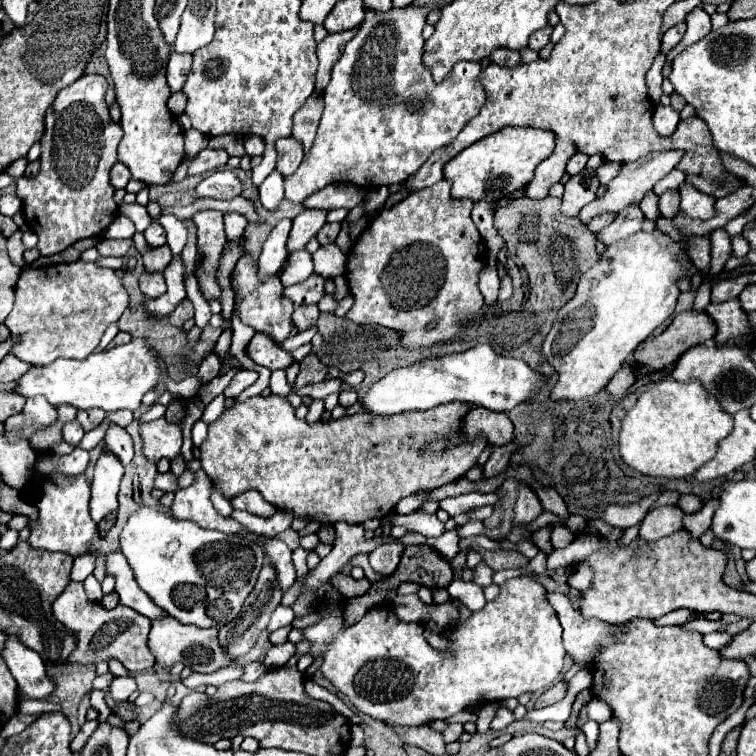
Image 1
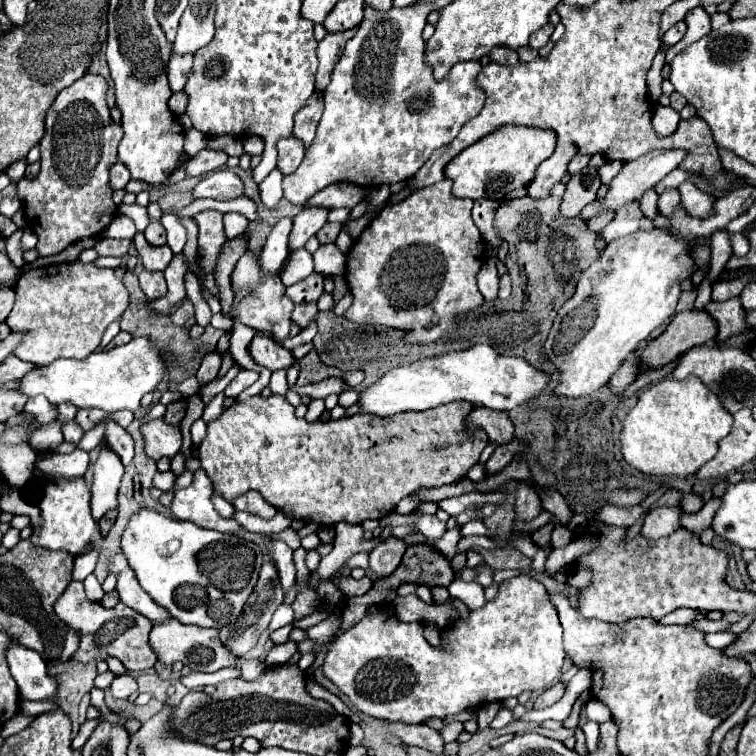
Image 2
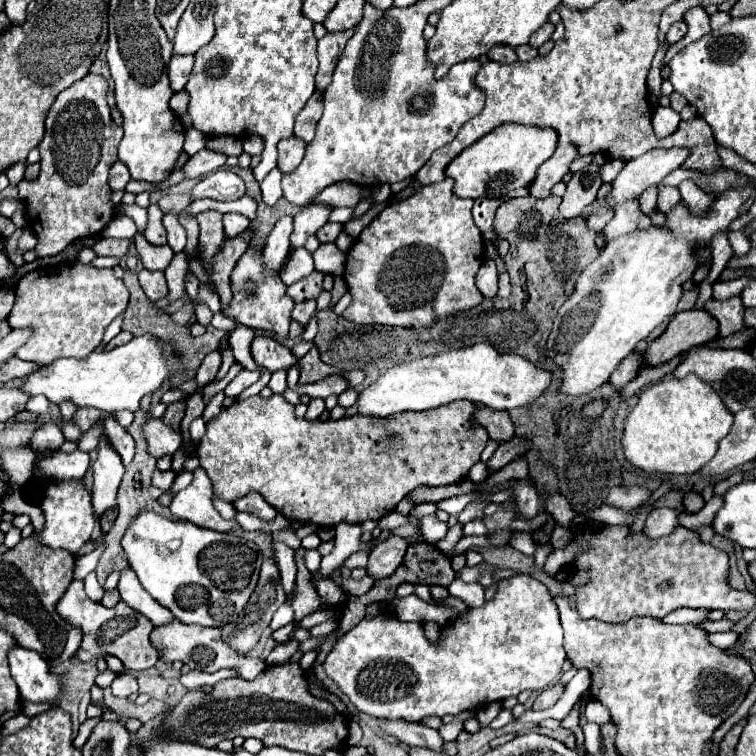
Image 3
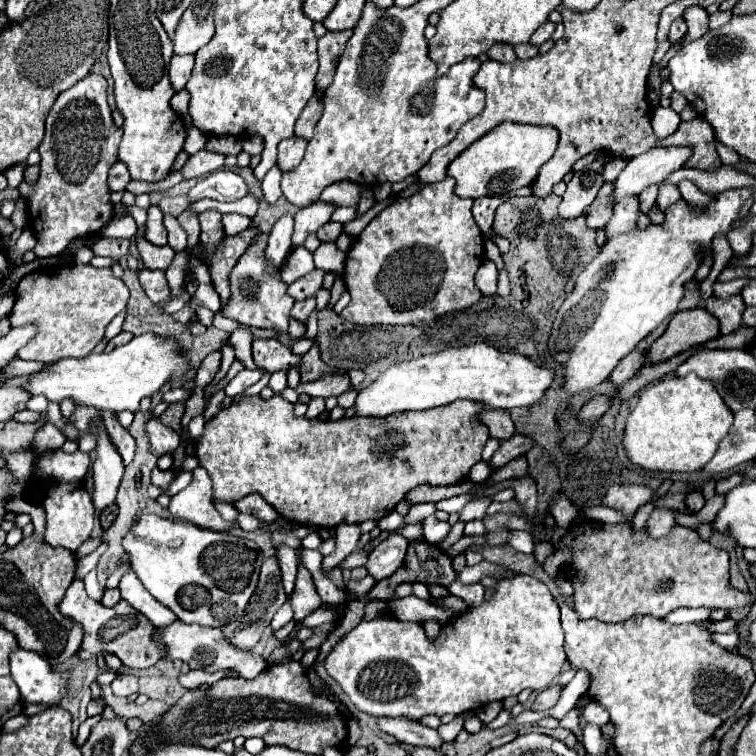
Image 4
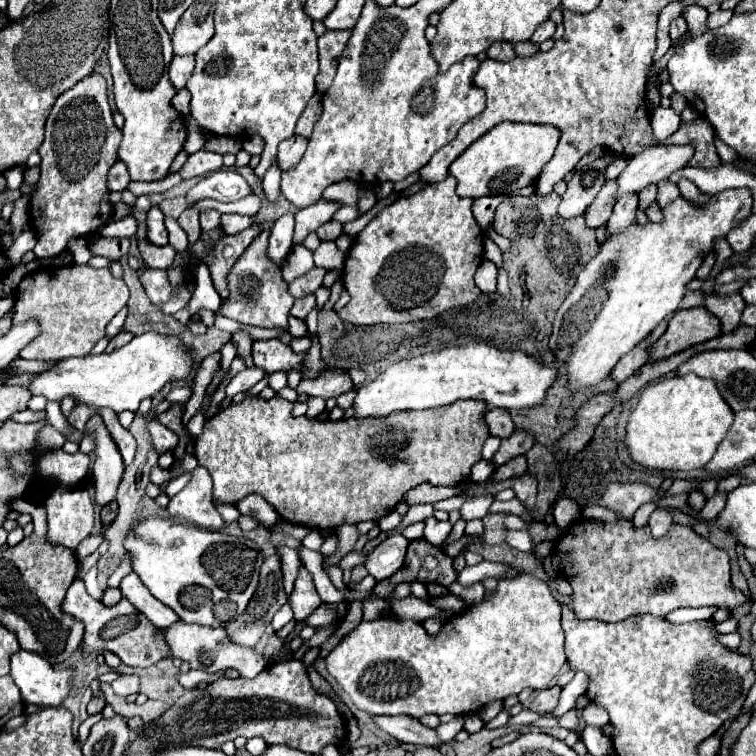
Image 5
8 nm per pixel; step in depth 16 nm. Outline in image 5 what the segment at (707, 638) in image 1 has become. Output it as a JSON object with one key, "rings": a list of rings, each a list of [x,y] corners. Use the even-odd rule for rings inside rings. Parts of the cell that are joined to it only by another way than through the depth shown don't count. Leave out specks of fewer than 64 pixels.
{"rings":[[[738,632],[730,633],[730,634],[719,634],[718,641],[727,648],[732,650],[738,649],[741,643],[741,635]]]}

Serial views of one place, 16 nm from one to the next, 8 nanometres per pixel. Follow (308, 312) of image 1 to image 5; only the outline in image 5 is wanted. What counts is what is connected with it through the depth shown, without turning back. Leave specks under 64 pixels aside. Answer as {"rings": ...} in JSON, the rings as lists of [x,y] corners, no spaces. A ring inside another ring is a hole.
{"rings":[[[306,294],[306,296],[302,296],[302,298],[298,298],[298,300],[294,302],[290,314],[296,316],[296,318],[300,318],[300,320],[304,320],[304,318],[308,316],[308,312],[310,312],[314,306],[316,306],[314,294]]]}

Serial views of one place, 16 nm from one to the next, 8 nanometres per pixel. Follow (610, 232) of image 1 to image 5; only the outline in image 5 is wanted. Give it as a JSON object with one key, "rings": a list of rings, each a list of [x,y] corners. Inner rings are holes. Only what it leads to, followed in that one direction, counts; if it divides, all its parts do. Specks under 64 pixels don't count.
{"rings":[[[622,196],[614,204],[612,216],[608,220],[608,234],[616,234],[616,232],[628,228],[636,220],[636,216],[634,216],[636,208],[638,208],[638,196]]]}

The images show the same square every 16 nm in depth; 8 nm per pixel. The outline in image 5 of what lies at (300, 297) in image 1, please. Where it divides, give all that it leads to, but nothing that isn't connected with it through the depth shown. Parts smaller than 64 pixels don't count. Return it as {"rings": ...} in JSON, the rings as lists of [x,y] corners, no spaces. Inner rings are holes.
{"rings":[[[314,266],[310,272],[298,276],[296,280],[292,280],[290,286],[288,286],[288,290],[290,290],[296,298],[300,298],[300,296],[304,296],[304,294],[314,294],[314,290],[322,284],[324,274],[326,274],[324,268],[316,268],[316,266]]]}

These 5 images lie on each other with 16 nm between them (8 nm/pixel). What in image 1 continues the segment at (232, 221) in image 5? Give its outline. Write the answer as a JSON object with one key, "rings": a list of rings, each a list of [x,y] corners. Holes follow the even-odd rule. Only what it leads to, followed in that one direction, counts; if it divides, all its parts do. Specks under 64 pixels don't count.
{"rings":[[[224,214],[224,226],[226,226],[228,240],[238,240],[246,230],[248,220],[242,214]]]}

